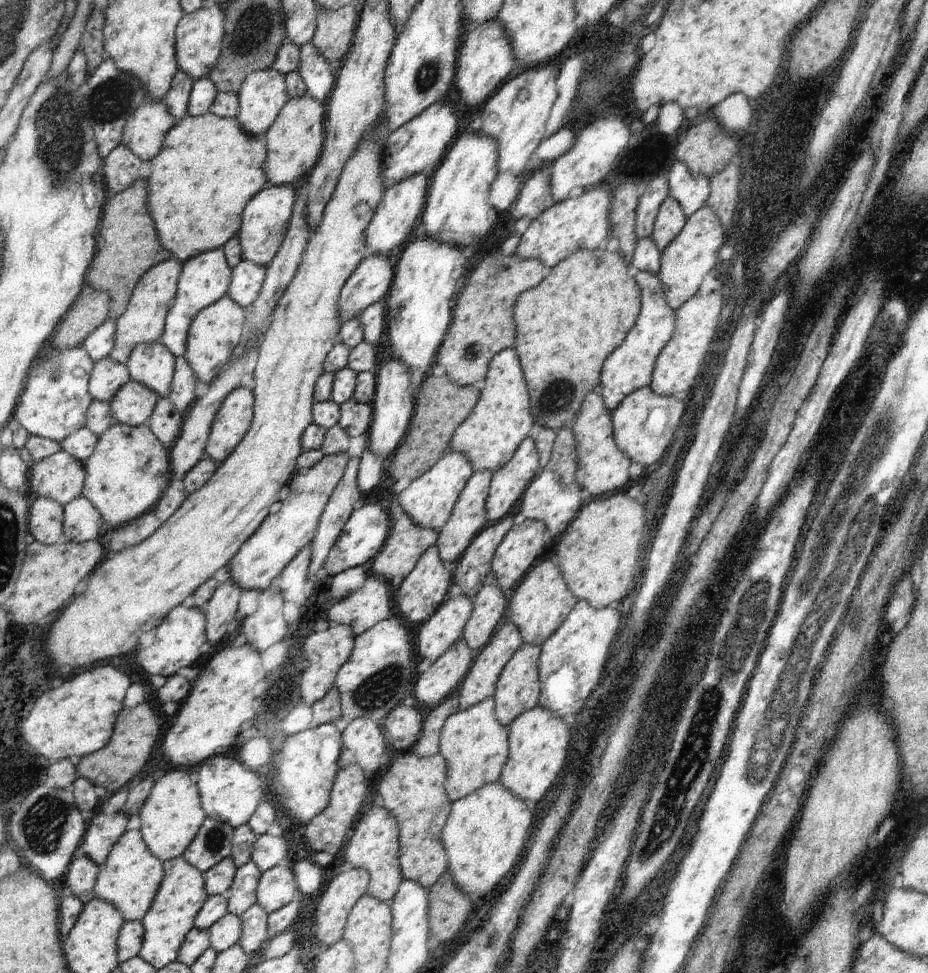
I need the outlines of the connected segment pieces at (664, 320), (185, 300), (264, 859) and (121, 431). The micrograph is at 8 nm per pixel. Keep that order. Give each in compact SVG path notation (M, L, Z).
M638 271L634 279L642 290L642 311L638 323L631 329L625 342L606 360L602 370L600 392L611 412L619 408L630 394L650 386L659 355L674 338L676 331L678 314L666 299L666 286L659 275Z
M215 249L184 262L182 278L178 284L178 294L175 295L167 315L166 328L160 340L176 357L186 356L191 323L204 308L210 307L229 294L233 275L234 268L231 268L223 249Z
M264 834L258 837L254 844L252 861L264 873L266 870L286 863L287 854L289 854L289 846L285 838Z
M161 398L149 423L138 427L117 424L100 436L95 452L83 462L87 469L82 492L103 515L106 524L115 529L146 514L171 486L169 452L163 444L172 446L182 433L185 413L168 398Z

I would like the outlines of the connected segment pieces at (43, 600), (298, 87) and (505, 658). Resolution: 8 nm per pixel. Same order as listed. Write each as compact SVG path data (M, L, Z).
M97 539L78 543L67 541L63 544L45 544L34 540L29 545L27 552L27 564L23 566L23 576L19 578L17 592L13 596L11 612L19 624L37 624L43 620L43 616L59 610L73 594L77 584L93 574L97 564L103 558L103 546Z
M299 71L286 74L286 83L291 97L274 126L264 136L268 146L266 173L269 185L291 184L305 175L308 176L319 162L326 142L326 118L329 110L327 104L308 92Z
M504 620L495 632L494 638L490 640L490 643L477 653L473 666L457 691L461 706L460 710L467 710L483 701L494 698L503 669L519 648L523 646L523 643L524 640L519 632L519 627Z

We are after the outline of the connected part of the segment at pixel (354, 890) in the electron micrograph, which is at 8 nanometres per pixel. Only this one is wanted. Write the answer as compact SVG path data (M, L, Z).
M353 868L338 874L321 893L316 904L317 951L332 947L344 938L349 915L358 900L367 894L371 879L370 872Z

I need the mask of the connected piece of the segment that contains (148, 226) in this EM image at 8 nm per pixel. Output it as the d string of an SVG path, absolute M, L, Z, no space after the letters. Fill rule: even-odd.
M147 177L139 179L127 190L111 196L103 215L103 224L100 224L99 252L91 263L87 282L97 290L107 291L111 295L111 320L117 320L127 310L130 298L143 275L154 266L174 257L174 254L163 246L149 200Z

